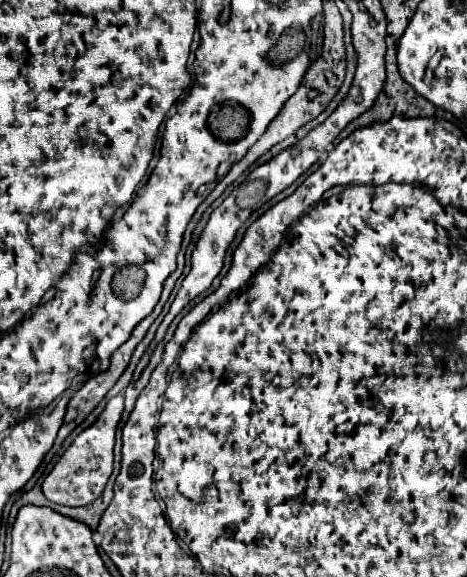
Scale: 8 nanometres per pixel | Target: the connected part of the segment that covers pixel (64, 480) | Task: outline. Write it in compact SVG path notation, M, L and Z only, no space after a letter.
M114 396L106 404L104 412L96 418L96 422L76 436L76 440L62 454L62 458L58 460L58 464L52 468L52 472L46 476L42 484L42 492L50 502L62 506L88 506L102 496L102 490L113 472L114 432L120 422L122 410L124 410L124 398Z

